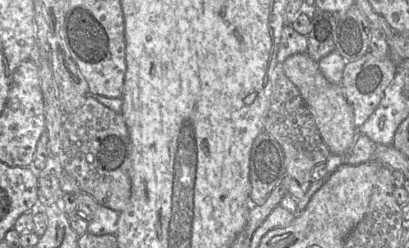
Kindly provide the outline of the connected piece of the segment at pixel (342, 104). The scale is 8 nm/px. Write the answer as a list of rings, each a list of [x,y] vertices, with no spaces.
[[[307,53],[289,56],[283,63],[289,80],[297,86],[309,111],[313,115],[319,133],[334,155],[345,156],[356,142],[358,130],[354,124],[353,108],[346,99],[341,86],[330,83],[319,68],[319,63]]]

